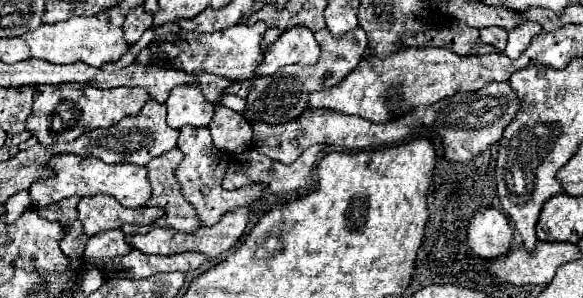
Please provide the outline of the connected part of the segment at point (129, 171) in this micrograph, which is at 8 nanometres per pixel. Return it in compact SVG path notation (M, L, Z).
M54 155L48 161L48 167L54 171L52 177L36 181L30 187L30 201L34 207L46 207L50 203L58 203L74 193L78 195L98 195L98 193L108 193L118 199L124 207L142 207L148 201L148 195L152 189L148 187L146 179L146 167L138 165L128 165L128 163L118 163L118 165L106 165L98 157L80 157L80 155Z

